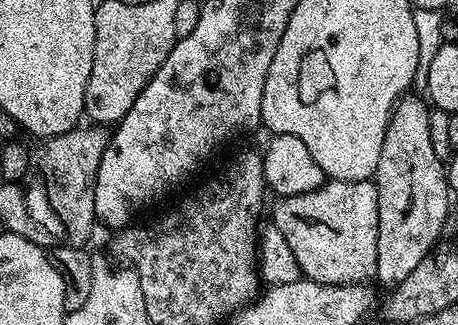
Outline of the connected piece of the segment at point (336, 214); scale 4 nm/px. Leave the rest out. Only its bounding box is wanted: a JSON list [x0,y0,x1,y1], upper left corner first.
[273,179,379,284]

